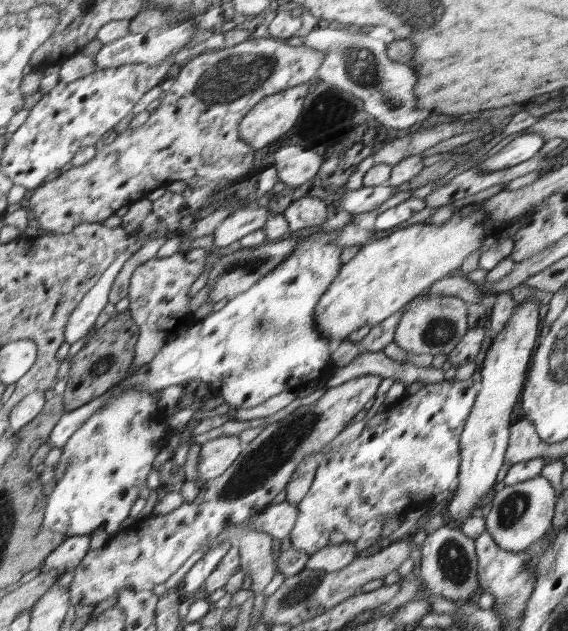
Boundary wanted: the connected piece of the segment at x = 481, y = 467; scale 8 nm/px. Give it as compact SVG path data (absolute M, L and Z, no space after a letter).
M528 299L521 303L506 323L506 327L494 337L488 347L481 371L481 392L478 393L472 415L464 431L461 433L461 471L458 476L458 489L453 494L452 502L446 508L452 520L464 519L464 515L472 513L474 503L484 501L489 494L488 487L494 487L498 469L504 463L504 453L510 437L510 421L512 409L525 389L532 367L536 337L538 337L538 305Z

